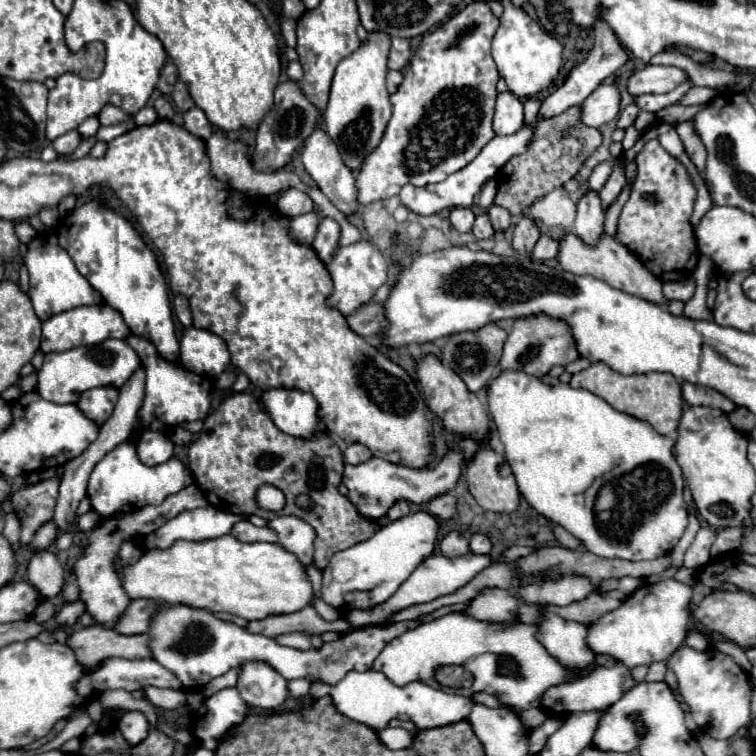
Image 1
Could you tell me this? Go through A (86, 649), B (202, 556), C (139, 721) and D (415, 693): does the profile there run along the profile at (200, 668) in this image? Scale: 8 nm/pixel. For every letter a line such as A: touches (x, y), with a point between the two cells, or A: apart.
A: touches (150, 644)
B: touches (191, 606)
C: apart
D: touches (342, 678)

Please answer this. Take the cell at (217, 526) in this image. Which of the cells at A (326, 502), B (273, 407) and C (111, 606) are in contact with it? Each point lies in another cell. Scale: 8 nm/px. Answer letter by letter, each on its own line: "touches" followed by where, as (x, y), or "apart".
A: touches (225, 511)
B: apart
C: touches (173, 517)

